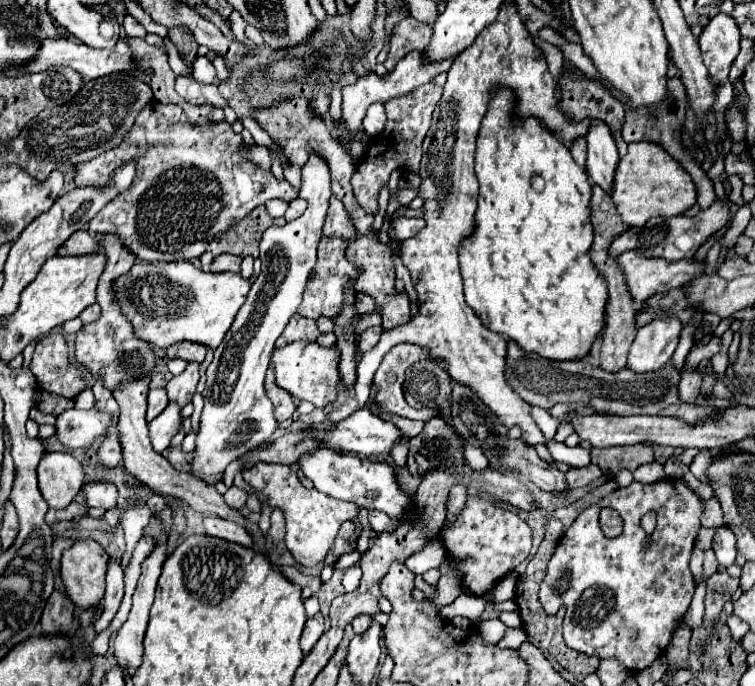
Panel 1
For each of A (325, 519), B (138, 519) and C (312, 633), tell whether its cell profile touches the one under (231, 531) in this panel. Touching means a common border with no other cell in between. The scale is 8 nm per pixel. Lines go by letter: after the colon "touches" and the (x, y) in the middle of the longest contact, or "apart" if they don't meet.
A: apart
B: apart
C: apart

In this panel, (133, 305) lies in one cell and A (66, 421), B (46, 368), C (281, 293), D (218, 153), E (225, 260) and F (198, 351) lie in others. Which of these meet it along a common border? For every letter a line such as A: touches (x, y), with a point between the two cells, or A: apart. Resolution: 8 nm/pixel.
A: apart
B: apart
C: touches (233, 317)
D: touches (161, 261)
E: touches (224, 272)
F: touches (187, 341)

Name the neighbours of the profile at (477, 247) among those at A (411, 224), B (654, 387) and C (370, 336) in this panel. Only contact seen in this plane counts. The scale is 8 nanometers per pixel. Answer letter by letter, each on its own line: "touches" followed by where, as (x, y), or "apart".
A: apart
B: touches (541, 355)
C: apart

